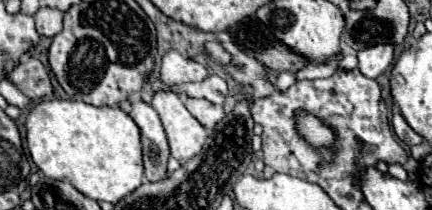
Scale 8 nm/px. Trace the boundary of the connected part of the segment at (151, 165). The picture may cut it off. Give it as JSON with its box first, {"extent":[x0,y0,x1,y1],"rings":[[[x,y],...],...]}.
{"extent":[130,101,168,181],"rings":[[[144,101],[132,103],[130,117],[136,121],[136,125],[142,131],[142,149],[144,149],[144,169],[148,181],[162,181],[168,175],[168,139],[162,127],[162,121],[158,113],[146,105]]]}

